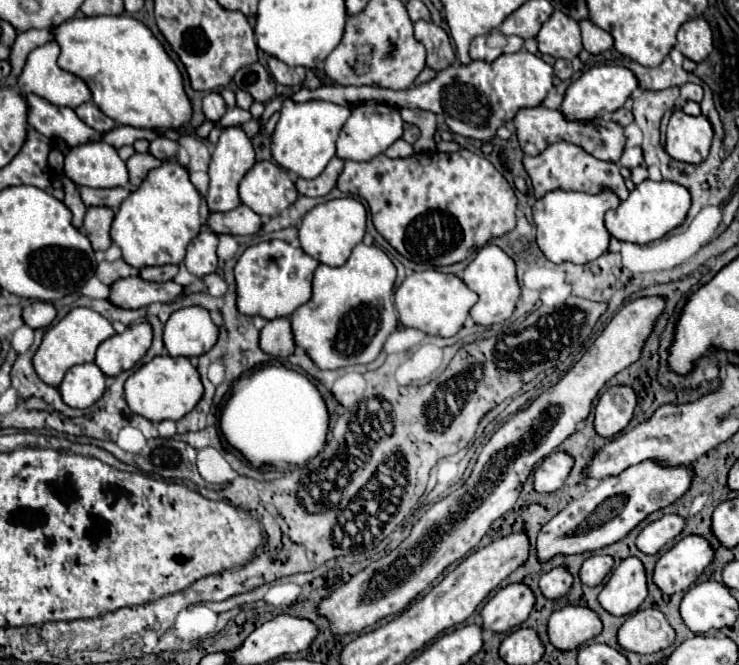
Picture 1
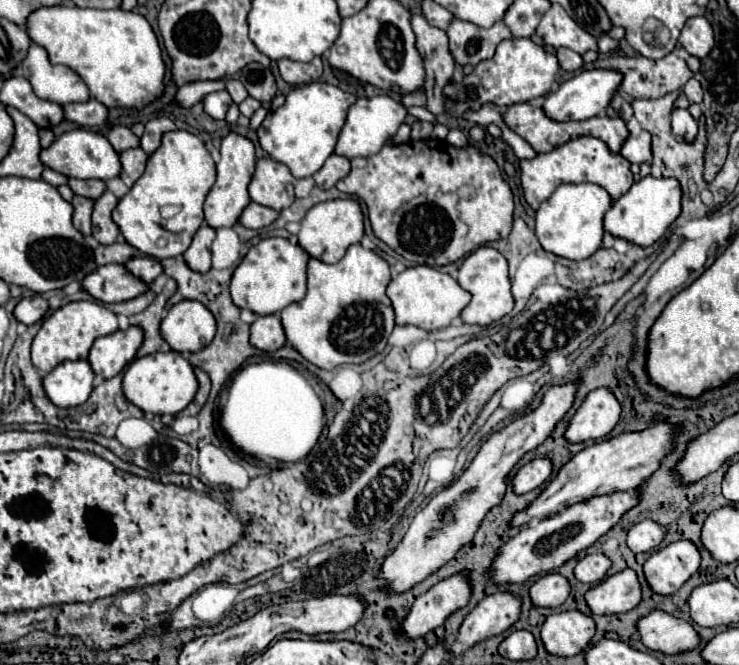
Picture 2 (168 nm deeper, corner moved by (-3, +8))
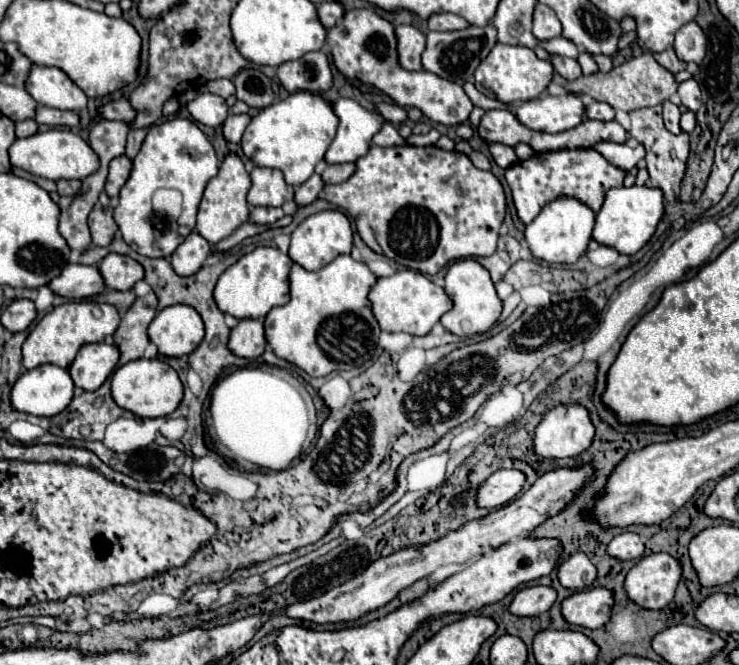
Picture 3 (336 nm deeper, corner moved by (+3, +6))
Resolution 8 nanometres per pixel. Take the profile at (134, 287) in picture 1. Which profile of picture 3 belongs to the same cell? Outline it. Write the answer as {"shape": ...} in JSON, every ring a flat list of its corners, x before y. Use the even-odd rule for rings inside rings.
{"shape":[[67,263,59,277,47,283,47,287,61,297,67,299,85,299,91,295,97,295,105,289,105,283,101,281,99,269,93,265,71,265]]}

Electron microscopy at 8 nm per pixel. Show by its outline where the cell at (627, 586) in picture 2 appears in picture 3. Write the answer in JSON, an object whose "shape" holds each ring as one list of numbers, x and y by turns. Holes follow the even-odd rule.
{"shape":[[595,587,587,591,573,593,561,601,561,615,567,623,599,629,609,621,613,607,613,593,605,587]]}

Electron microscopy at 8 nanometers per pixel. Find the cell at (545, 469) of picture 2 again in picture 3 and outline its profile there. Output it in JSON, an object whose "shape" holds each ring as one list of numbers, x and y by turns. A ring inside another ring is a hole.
{"shape":[[501,469,495,471,489,479,485,479,475,491,477,507,503,507,515,499,525,483,525,475,517,469]]}

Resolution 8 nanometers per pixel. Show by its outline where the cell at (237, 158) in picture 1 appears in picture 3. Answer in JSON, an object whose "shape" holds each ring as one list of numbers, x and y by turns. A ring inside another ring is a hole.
{"shape":[[231,153,225,157,225,161,221,163,219,175,215,179,209,181,201,207,199,207,199,215,197,215,197,233,207,239,211,245,219,243,221,239,229,237,239,225,249,221,249,205,247,205,247,191,251,187,251,179,249,173,243,167,243,161]]}

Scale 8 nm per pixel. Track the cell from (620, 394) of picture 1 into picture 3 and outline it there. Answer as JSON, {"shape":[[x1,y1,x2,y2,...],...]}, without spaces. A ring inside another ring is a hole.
{"shape":[[557,405,553,409,549,409,541,423,535,427,535,435,533,435,533,451,539,457,545,459,563,459,563,457,577,457,579,453,583,453,595,435,595,427,589,419,589,413,585,411,585,407,581,405]]}

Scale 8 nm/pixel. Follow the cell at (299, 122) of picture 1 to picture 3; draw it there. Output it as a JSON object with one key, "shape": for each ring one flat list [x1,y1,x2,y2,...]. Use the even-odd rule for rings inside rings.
{"shape":[[297,91,287,99,261,109,251,119,243,133,241,149,253,161,253,165,279,169,283,171,289,185,299,187,313,175,317,163,323,159,327,147,331,145,335,131,337,117,333,113,333,107,317,93]]}

